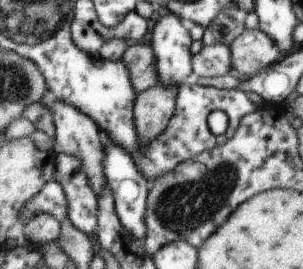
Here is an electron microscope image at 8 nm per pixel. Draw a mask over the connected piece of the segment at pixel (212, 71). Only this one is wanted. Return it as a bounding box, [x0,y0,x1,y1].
[190,45,231,77]

